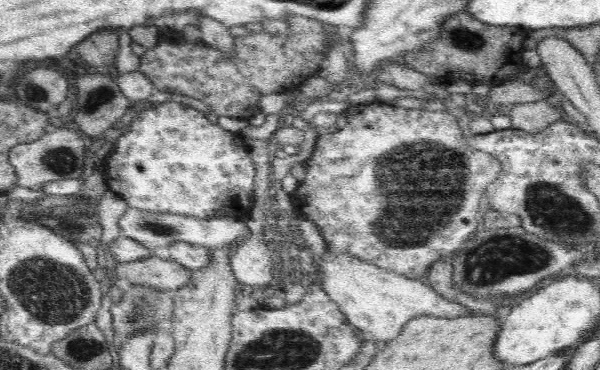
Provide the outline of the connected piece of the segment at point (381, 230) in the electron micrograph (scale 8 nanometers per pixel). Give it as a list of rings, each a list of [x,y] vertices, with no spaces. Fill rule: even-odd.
[[[383,102],[367,103],[348,107],[347,124],[342,129],[333,129],[329,133],[319,135],[309,159],[305,163],[306,175],[299,182],[299,186],[291,194],[293,206],[301,217],[312,222],[319,228],[326,248],[333,252],[333,255],[351,255],[359,261],[367,262],[381,269],[391,269],[393,272],[405,278],[420,279],[429,272],[429,268],[441,258],[451,256],[457,252],[475,232],[477,232],[477,218],[480,218],[479,204],[483,198],[485,187],[493,180],[499,178],[501,163],[494,157],[493,164],[462,164],[463,160],[475,158],[475,149],[467,148],[466,132],[463,132],[457,123],[457,118],[447,111],[429,111],[426,109],[406,109],[395,107]]]

